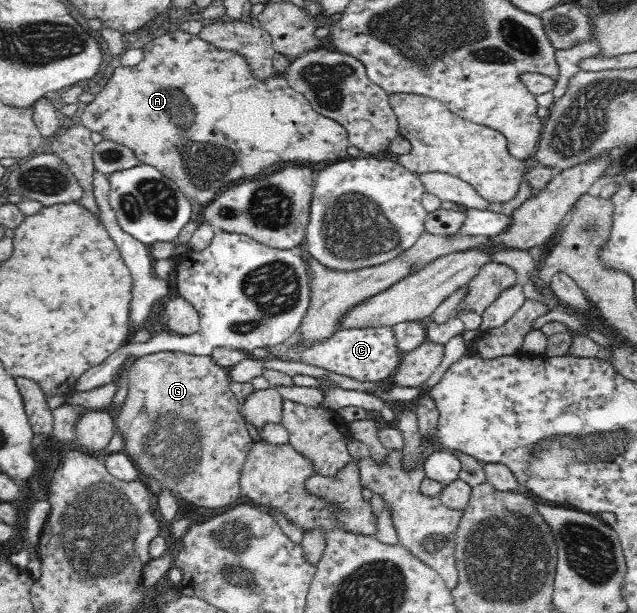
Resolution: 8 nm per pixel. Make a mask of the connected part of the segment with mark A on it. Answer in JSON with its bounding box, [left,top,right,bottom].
[80,30,352,205]

